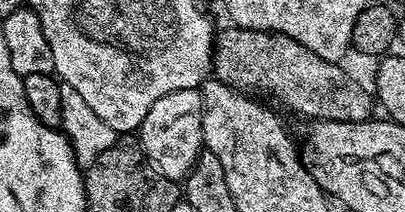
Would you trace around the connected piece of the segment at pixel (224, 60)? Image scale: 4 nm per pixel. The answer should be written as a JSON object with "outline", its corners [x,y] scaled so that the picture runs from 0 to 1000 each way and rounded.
{"outline":[[[580,118],[563,137],[543,142],[526,189],[523,311],[531,368],[600,439],[637,434],[652,448],[672,448],[686,481],[716,519],[760,552],[765,571],[795,566],[854,571],[857,580],[899,580],[921,557],[919,486],[923,505],[923,448],[909,429],[854,335],[837,292],[805,288],[765,245],[751,212],[738,212],[723,179],[696,160],[677,160],[664,146],[612,142],[605,127]]]}

